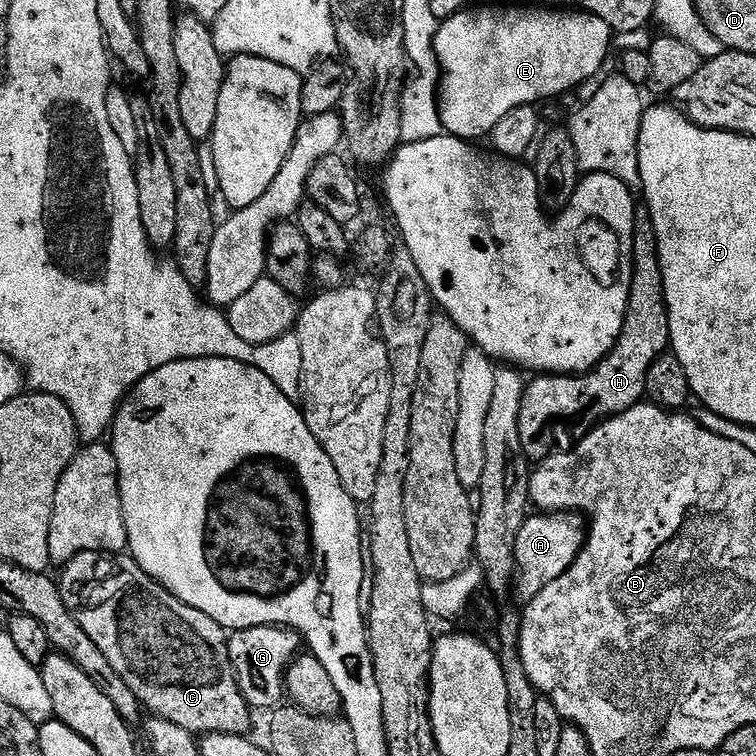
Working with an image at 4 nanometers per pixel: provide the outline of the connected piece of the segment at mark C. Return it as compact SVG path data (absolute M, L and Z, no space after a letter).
M124 554L114 564L114 574L109 574L90 594L90 602L84 612L76 616L76 621L90 634L94 646L106 654L106 662L122 674L122 682L134 690L141 705L149 708L152 716L166 718L174 726L193 734L213 732L219 736L242 736L252 724L253 709L248 707L246 698L236 681L232 669L232 659L228 653L229 633L214 618L186 606L174 594L170 594L154 578L144 573L132 559Z

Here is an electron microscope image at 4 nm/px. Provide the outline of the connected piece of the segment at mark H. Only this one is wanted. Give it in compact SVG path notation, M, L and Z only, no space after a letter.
M637 203L632 239L632 296L622 326L620 341L612 353L595 368L579 374L540 374L527 381L520 415L520 441L529 462L539 462L554 451L556 427L560 420L581 416L588 426L630 410L646 396L646 374L670 344L668 308L664 304L664 279L658 258L654 222L648 205Z

